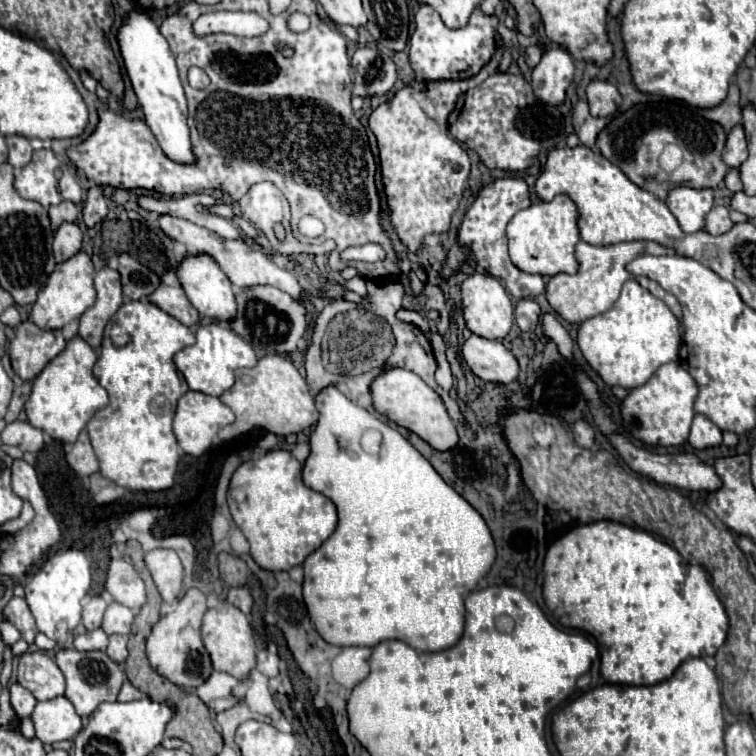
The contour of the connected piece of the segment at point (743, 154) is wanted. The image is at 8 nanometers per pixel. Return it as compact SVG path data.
M736 124L726 140L726 148L722 152L724 162L730 168L738 168L746 158L748 158L748 148L746 148L746 138L744 138L744 128L742 124Z

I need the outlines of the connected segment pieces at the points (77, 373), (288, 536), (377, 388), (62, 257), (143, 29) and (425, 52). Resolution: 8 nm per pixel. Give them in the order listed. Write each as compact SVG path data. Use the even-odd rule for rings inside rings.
M80 336L68 340L66 348L56 358L52 358L34 380L32 394L26 402L28 422L48 432L54 440L76 442L80 430L88 424L94 412L102 410L108 404L108 392L98 384L92 374L94 362L96 352L90 344L86 344Z
M270 450L258 460L240 464L230 482L228 506L236 526L250 542L252 558L270 572L302 564L338 524L334 502L304 486L302 464L288 450Z
M388 368L372 380L370 394L372 394L374 408L380 414L384 414L388 420L396 422L398 426L404 426L406 430L418 434L432 448L444 452L444 450L450 450L452 446L456 446L456 442L458 442L456 426L450 420L442 398L414 372L404 370L404 368Z
M64 222L54 236L56 262L66 262L76 252L80 252L80 248L82 248L82 230L72 222Z
M136 6L134 10L128 12L128 18L118 28L116 38L118 38L120 54L124 58L128 78L138 96L138 104L144 112L146 124L154 132L164 154L168 154L168 158L172 158L174 162L184 162L184 164L196 162L196 156L192 154L188 126L186 126L186 116L188 116L186 96L178 78L178 68L170 52L170 46L166 38L160 34L156 22Z
M420 6L420 10L414 16L414 22L416 22L416 30L410 36L408 60L412 70L416 72L416 78L422 82L472 78L496 52L494 32L498 28L498 18L484 16L480 8L472 14L468 26L460 30L448 30L440 14L430 6Z

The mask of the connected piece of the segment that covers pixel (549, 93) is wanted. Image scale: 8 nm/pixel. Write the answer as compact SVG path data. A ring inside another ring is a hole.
M552 48L544 52L540 64L532 70L534 96L550 106L562 104L566 88L572 82L572 76L574 76L574 62L564 48Z

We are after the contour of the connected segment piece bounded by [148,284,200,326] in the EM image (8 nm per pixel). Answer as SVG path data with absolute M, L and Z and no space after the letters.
M160 284L154 290L154 294L148 296L148 300L152 304L156 304L158 308L162 308L164 312L168 312L170 316L174 316L184 326L194 326L200 322L198 310L190 304L190 300L186 298L182 288L172 288L172 286Z

